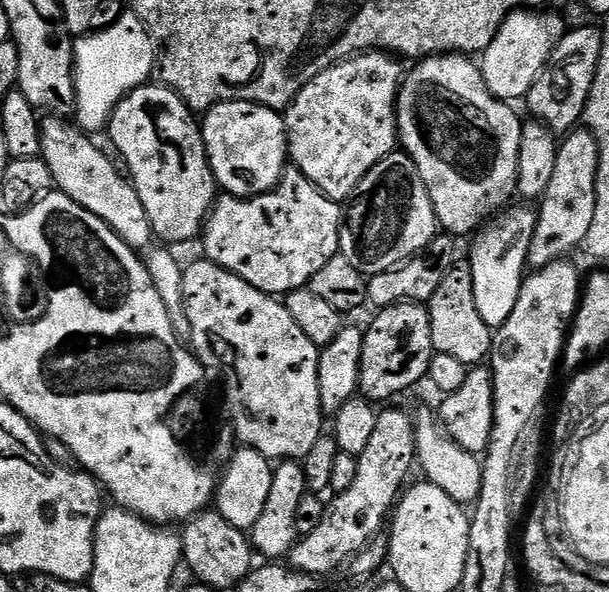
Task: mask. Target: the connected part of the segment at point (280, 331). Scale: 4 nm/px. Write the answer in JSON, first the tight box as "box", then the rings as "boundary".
{"box":[182,260,324,460],"boundary":[[[199,260],[199,262],[192,263],[191,266],[187,265],[182,272],[182,295],[184,296],[184,308],[186,309],[188,324],[190,325],[189,345],[192,347],[193,353],[207,371],[215,370],[222,377],[224,385],[230,386],[233,382],[238,385],[238,398],[242,401],[242,406],[247,410],[247,414],[246,418],[236,419],[234,427],[232,427],[237,441],[243,447],[260,452],[265,458],[271,460],[301,460],[306,458],[308,452],[312,452],[316,440],[323,437],[324,434],[324,430],[322,430],[324,415],[322,413],[322,405],[320,404],[318,384],[318,356],[320,347],[312,344],[312,340],[308,340],[308,336],[304,336],[304,332],[300,332],[300,324],[296,324],[296,320],[292,320],[292,316],[288,316],[285,305],[277,297],[252,288],[252,284],[240,280],[240,276],[236,276],[232,272],[220,268],[215,262]]]}

